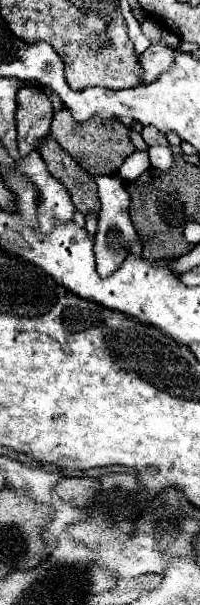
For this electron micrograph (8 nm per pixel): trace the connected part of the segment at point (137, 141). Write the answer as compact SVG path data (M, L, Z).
M152 125L145 126L141 134L131 132L131 140L133 140L137 150L145 150L145 148L151 148L151 146L169 146L167 138L163 134L159 134L159 130L155 130Z

